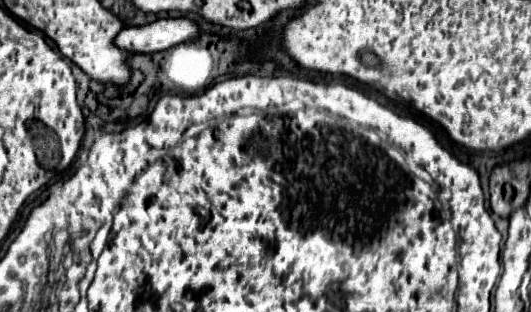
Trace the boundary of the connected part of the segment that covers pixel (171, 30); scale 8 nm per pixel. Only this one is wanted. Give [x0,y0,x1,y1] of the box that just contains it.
[114,18,198,54]

